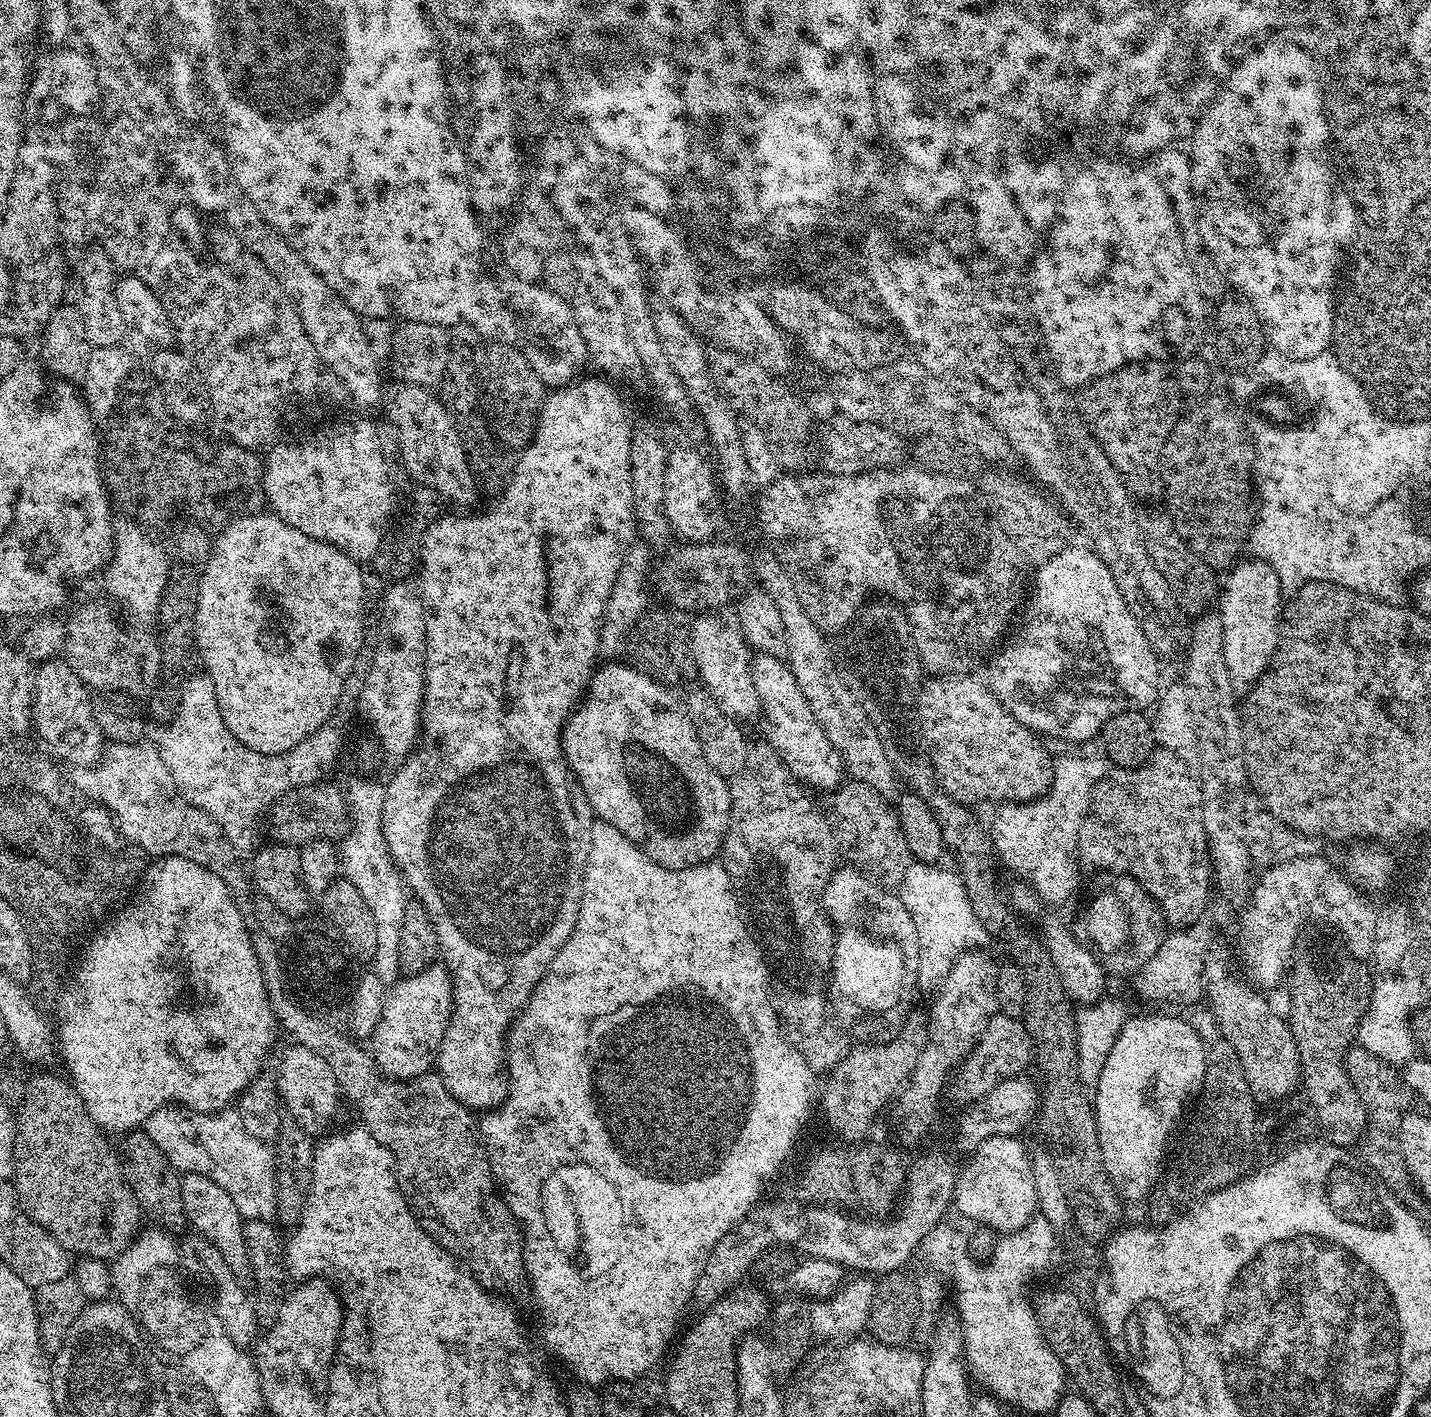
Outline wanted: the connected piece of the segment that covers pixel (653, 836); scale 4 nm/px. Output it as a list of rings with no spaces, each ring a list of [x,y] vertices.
[[[628,662],[623,664],[601,663],[592,674],[592,680],[588,683],[588,690],[584,693],[579,704],[572,710],[571,716],[564,724],[564,730],[560,737],[560,745],[564,747],[564,758],[568,761],[568,767],[576,776],[580,788],[584,791],[584,797],[596,820],[605,820],[614,830],[626,834],[634,846],[641,848],[654,862],[658,862],[667,868],[686,868],[690,864],[704,864],[713,859],[724,846],[724,835],[728,829],[730,818],[730,790],[729,781],[706,762],[706,754],[702,754],[702,746],[698,742],[698,734],[692,725],[692,719],[688,713],[685,701],[675,696],[677,694],[671,687],[652,680],[644,673],[632,667]]]

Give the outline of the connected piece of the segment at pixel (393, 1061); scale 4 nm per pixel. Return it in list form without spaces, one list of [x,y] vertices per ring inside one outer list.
[[[437,962],[413,976],[405,976],[387,989],[381,1018],[370,1037],[370,1048],[376,1058],[376,1067],[395,1080],[409,1080],[429,1071],[436,1063],[436,1052],[442,1046],[446,1026],[452,1017],[452,975],[443,963]]]

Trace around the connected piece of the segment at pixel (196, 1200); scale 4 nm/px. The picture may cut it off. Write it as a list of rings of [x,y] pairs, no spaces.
[[[186,1172],[180,1177],[182,1186],[182,1202],[184,1203],[184,1219],[193,1224],[199,1235],[205,1236],[222,1254],[226,1266],[230,1266],[230,1274],[238,1278],[238,1286],[255,1289],[254,1270],[250,1266],[250,1254],[246,1254],[246,1238],[244,1237],[245,1219],[240,1215],[238,1206],[234,1206],[234,1198],[214,1182],[214,1178],[206,1178],[206,1174]]]

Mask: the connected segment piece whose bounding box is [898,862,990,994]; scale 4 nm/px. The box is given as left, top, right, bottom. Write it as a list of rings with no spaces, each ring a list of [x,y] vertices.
[[[909,864],[906,874],[902,874],[902,882],[898,895],[902,906],[906,906],[906,914],[914,922],[914,934],[918,934],[918,974],[916,983],[919,991],[927,994],[935,993],[937,988],[946,982],[954,962],[963,952],[980,950],[990,939],[990,933],[978,918],[974,906],[970,902],[964,880],[959,871],[944,868],[940,864]]]

